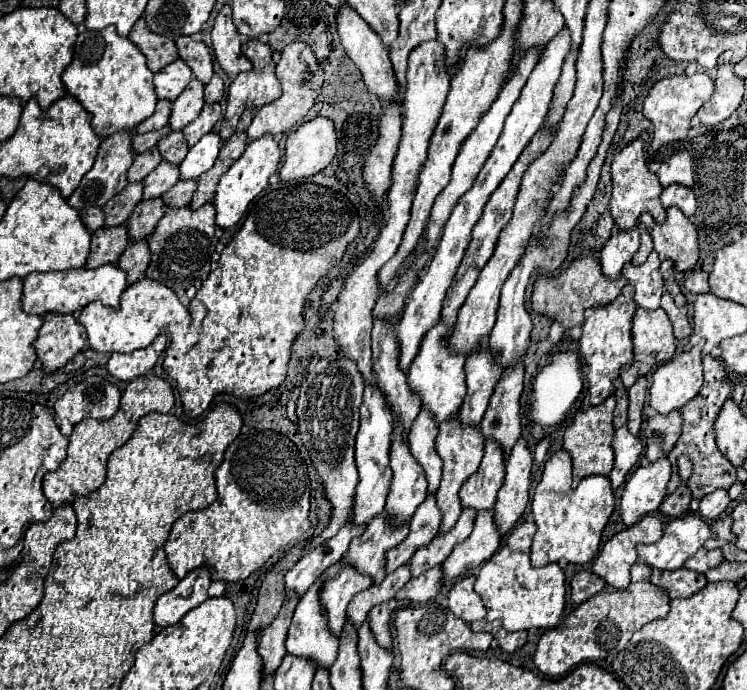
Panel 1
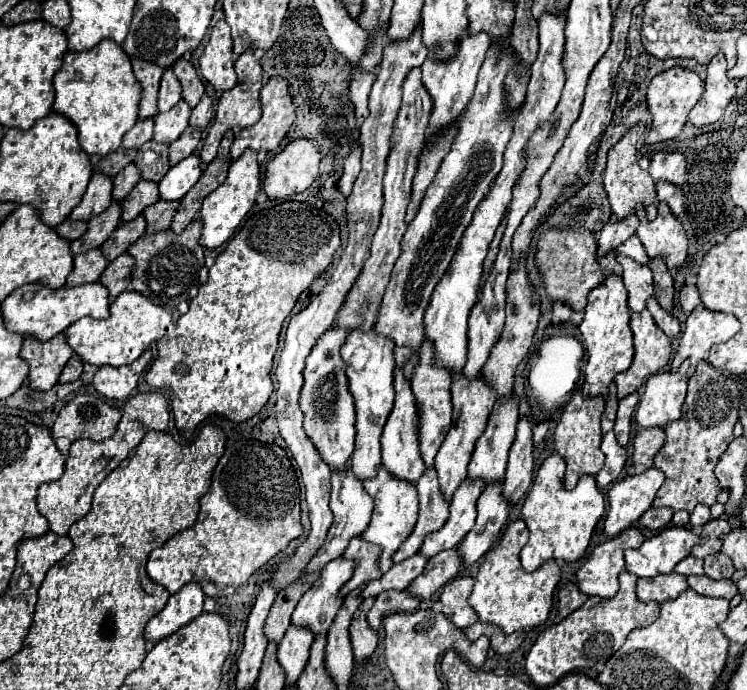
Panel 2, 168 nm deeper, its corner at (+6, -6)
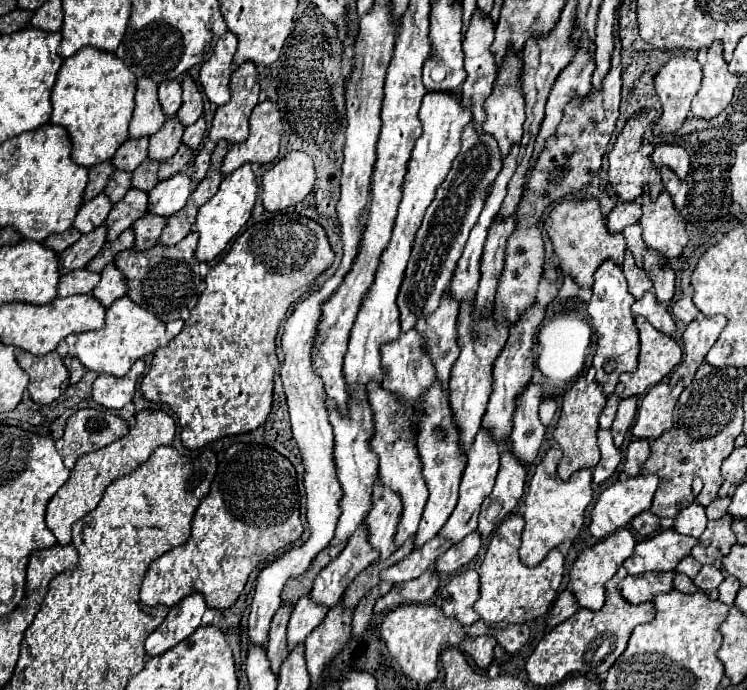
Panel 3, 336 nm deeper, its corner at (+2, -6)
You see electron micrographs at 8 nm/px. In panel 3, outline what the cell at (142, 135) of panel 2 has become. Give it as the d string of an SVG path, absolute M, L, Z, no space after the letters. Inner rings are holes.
M148 137L128 139L112 157L114 169L134 171L148 157Z

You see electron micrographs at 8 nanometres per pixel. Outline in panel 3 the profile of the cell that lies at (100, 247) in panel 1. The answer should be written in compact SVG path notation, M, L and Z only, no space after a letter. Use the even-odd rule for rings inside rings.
M78 269L60 277L58 283L58 297L70 297L80 293L90 293L96 283L100 281L100 273L90 273L86 269Z

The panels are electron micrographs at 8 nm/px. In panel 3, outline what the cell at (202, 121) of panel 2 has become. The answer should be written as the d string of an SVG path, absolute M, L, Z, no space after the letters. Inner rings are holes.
M200 117L194 125L186 127L184 131L184 139L182 143L188 145L188 149L196 151L200 145L202 145L202 139L204 139L204 133L206 133L206 123L204 123L204 117Z

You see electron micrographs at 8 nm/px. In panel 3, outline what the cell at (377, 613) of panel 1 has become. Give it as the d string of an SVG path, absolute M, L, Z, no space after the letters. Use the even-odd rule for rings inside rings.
M430 567L420 577L394 585L386 595L378 597L374 611L382 613L390 607L404 605L404 603L428 603L434 591L438 589L438 585L440 585L440 575Z

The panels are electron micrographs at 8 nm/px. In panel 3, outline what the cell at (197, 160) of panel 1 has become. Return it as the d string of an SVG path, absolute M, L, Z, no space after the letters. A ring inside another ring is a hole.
M176 173L174 177L160 181L148 193L148 213L170 217L172 213L180 211L192 193L192 181L188 173Z

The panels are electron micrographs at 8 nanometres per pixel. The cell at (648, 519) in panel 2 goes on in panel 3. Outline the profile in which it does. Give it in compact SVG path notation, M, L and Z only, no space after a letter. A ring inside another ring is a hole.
M644 511L644 513L640 513L640 515L636 515L636 517L632 519L630 527L632 527L640 537L648 537L648 535L652 535L652 533L658 529L658 521L660 521L660 519L658 519L654 513Z

